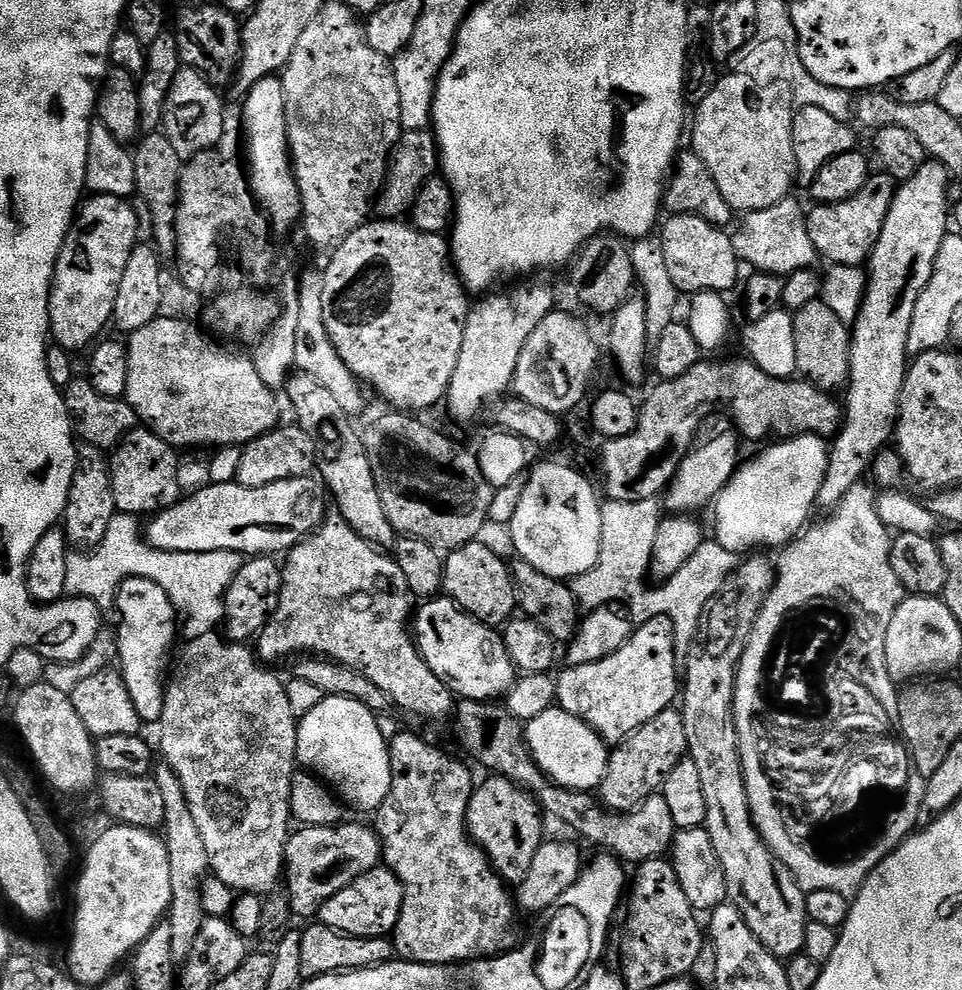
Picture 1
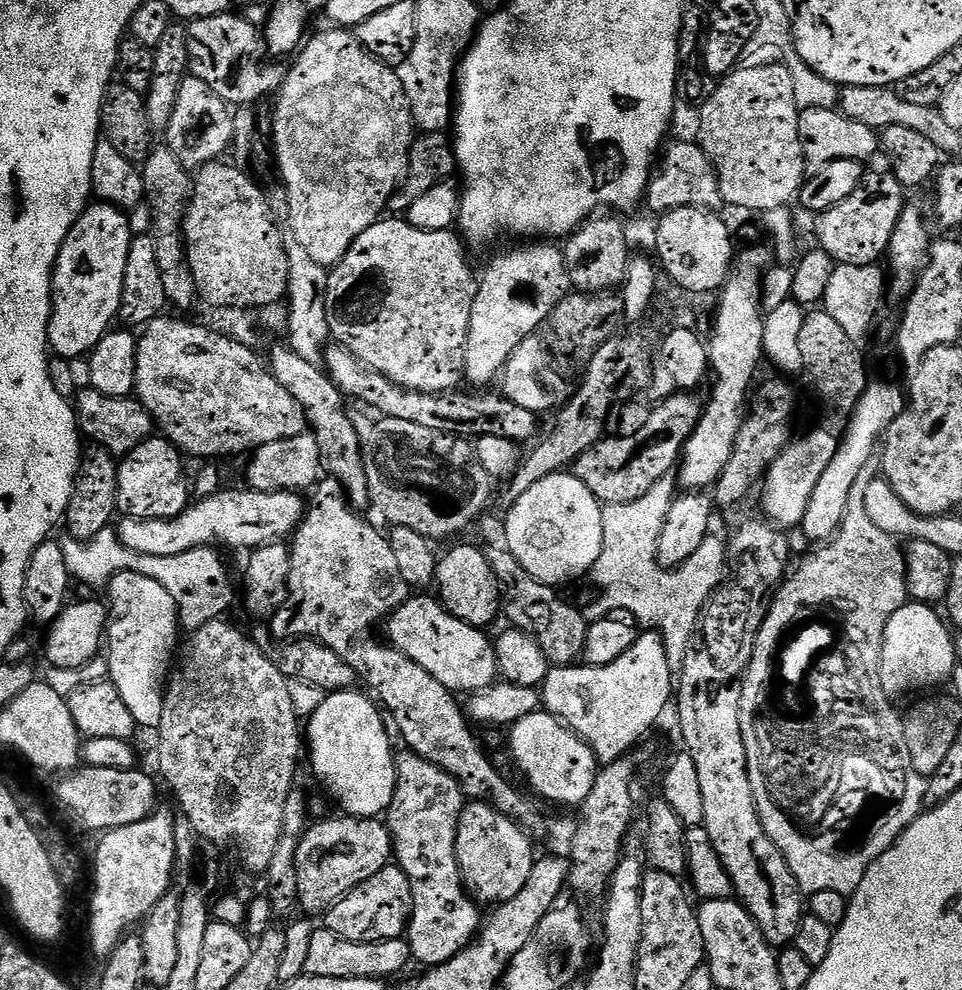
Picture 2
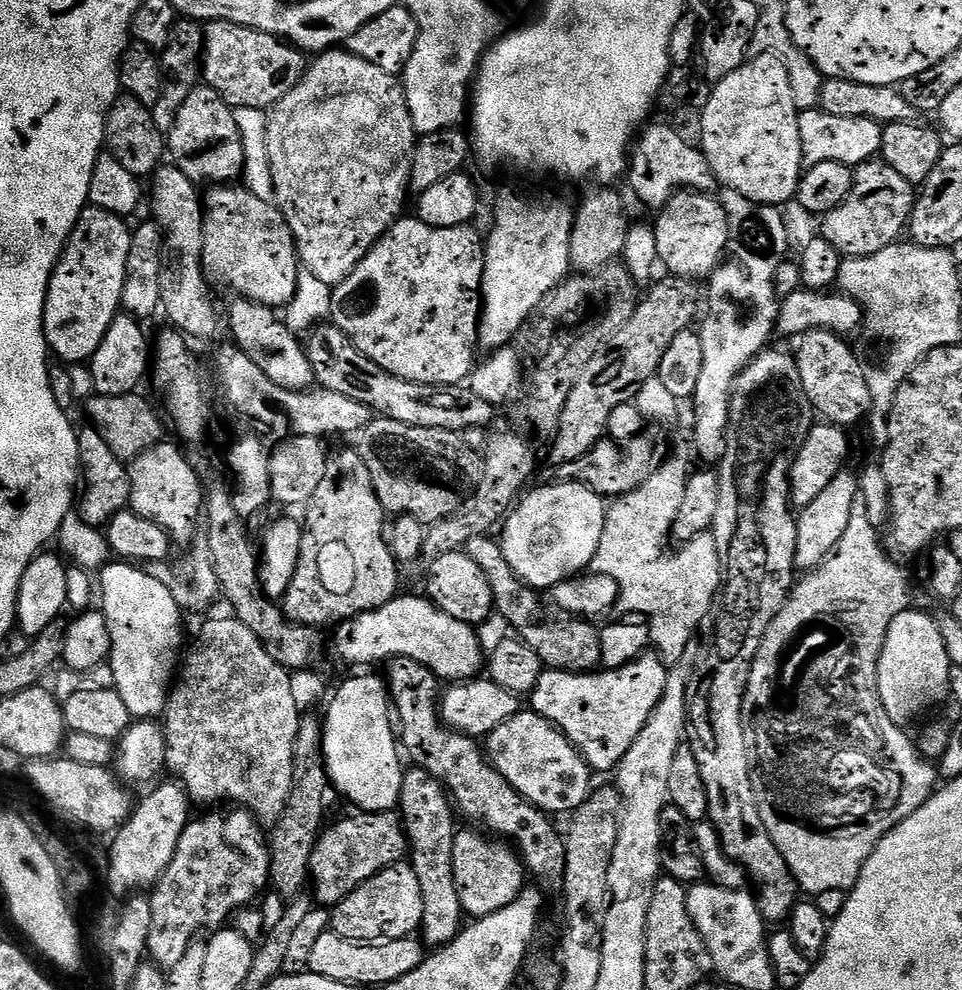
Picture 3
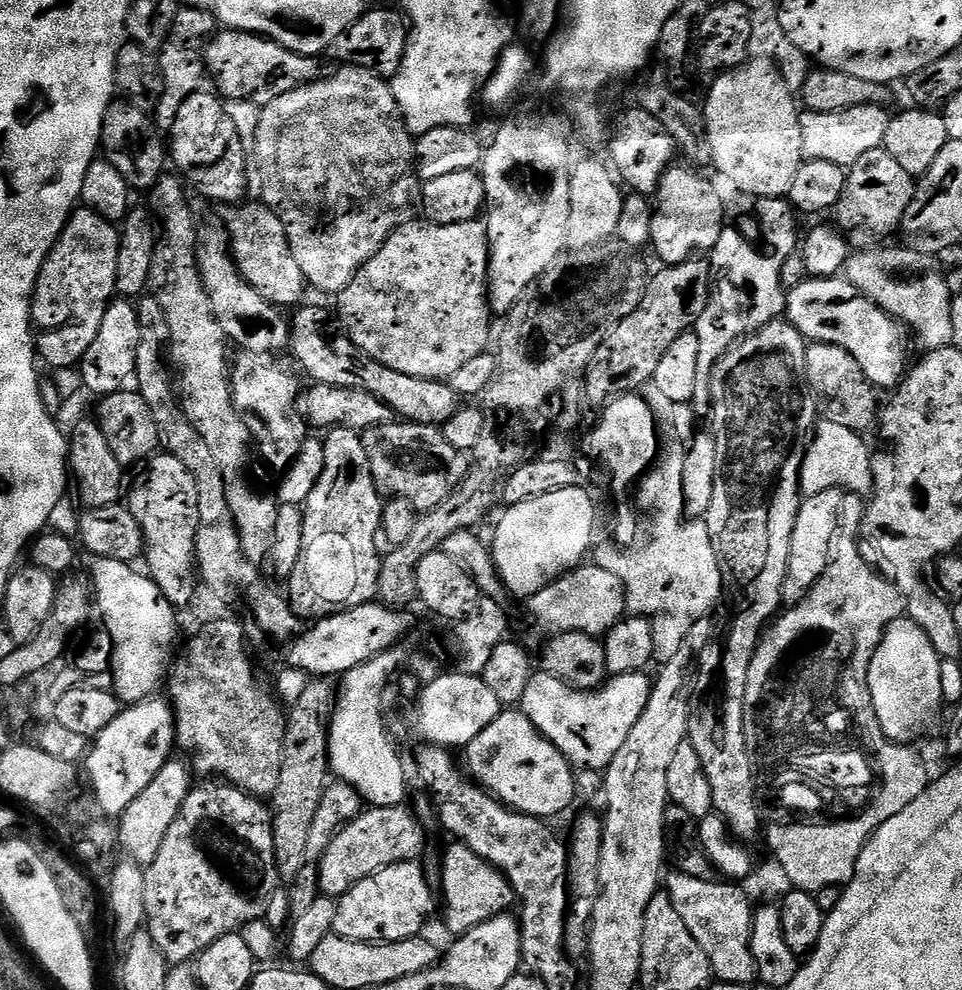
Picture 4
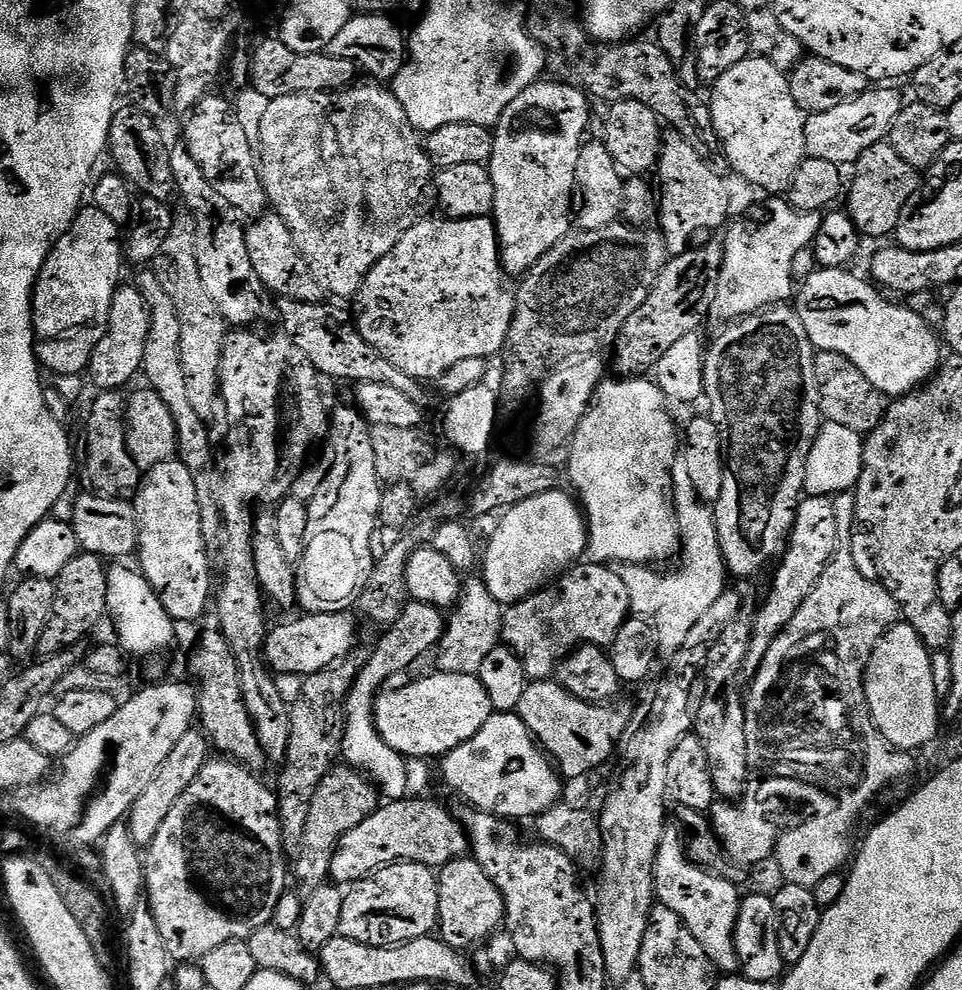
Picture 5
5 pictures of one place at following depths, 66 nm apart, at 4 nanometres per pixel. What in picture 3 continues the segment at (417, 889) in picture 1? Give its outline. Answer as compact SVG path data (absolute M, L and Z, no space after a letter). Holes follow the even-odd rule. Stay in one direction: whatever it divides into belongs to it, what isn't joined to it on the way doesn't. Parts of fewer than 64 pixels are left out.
M412 766L404 773L398 812L408 835L410 863L418 874L418 884L422 886L423 943L428 946L446 945L460 933L462 927L462 909L452 877L452 839L458 831L458 825L452 821L454 805L448 793L425 768Z

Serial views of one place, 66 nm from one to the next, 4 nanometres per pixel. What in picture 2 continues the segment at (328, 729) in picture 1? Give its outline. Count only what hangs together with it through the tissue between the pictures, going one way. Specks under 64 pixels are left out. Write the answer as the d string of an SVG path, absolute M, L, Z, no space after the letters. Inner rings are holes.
M360 690L333 692L325 695L316 712L311 713L312 721L306 724L306 748L312 751L312 768L349 816L383 817L394 798L396 761L388 741L389 725L379 711L377 701L367 700Z

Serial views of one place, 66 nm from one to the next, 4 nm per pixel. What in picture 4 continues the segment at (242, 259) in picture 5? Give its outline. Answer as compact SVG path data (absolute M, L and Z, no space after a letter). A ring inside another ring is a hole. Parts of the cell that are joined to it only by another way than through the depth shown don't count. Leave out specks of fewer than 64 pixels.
M208 220L196 229L196 256L200 262L200 273L204 278L204 285L212 296L212 305L216 311L218 322L222 330L228 335L233 345L241 344L241 349L247 352L257 352L260 356L280 354L285 347L289 347L292 330L285 313L271 304L238 267L233 253L230 251L230 236L224 224L215 224Z

